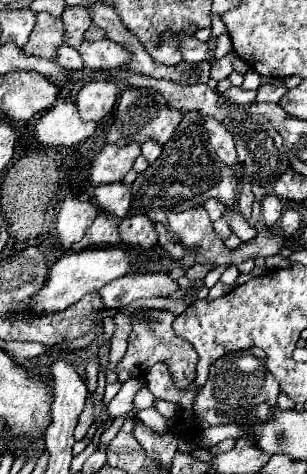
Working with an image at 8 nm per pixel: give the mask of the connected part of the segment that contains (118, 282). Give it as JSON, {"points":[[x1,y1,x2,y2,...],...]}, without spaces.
{"points":[[133,273,111,281,99,291,99,295,105,307,117,309,139,297,169,297,177,289,177,281,167,273]]}

